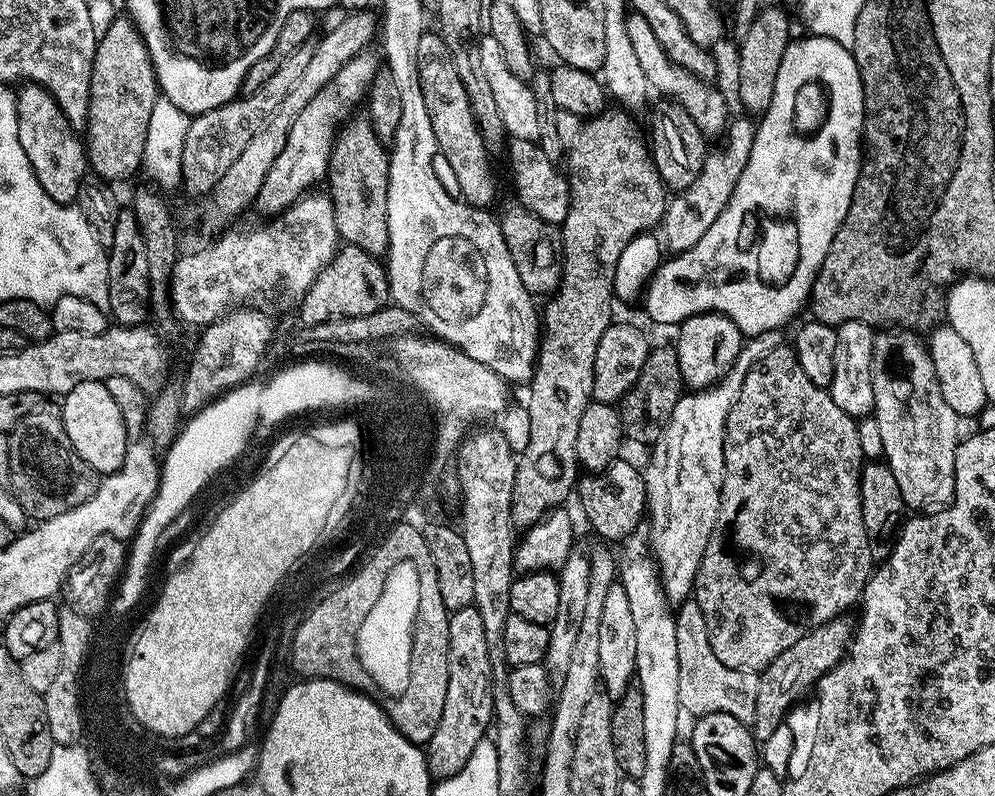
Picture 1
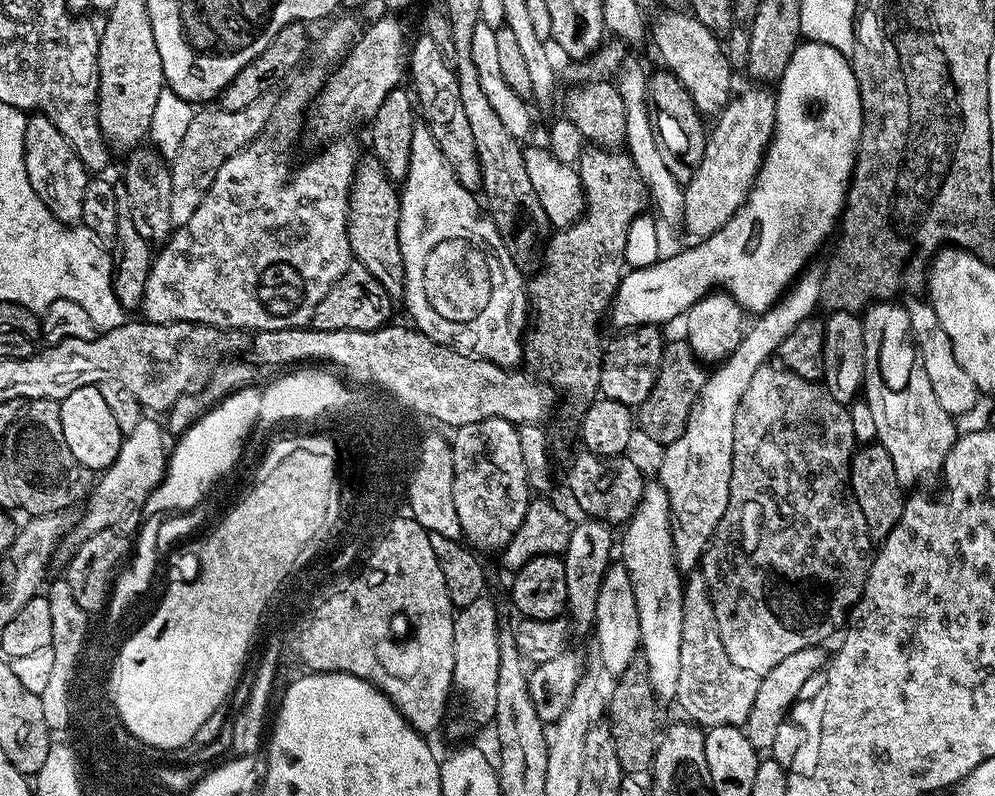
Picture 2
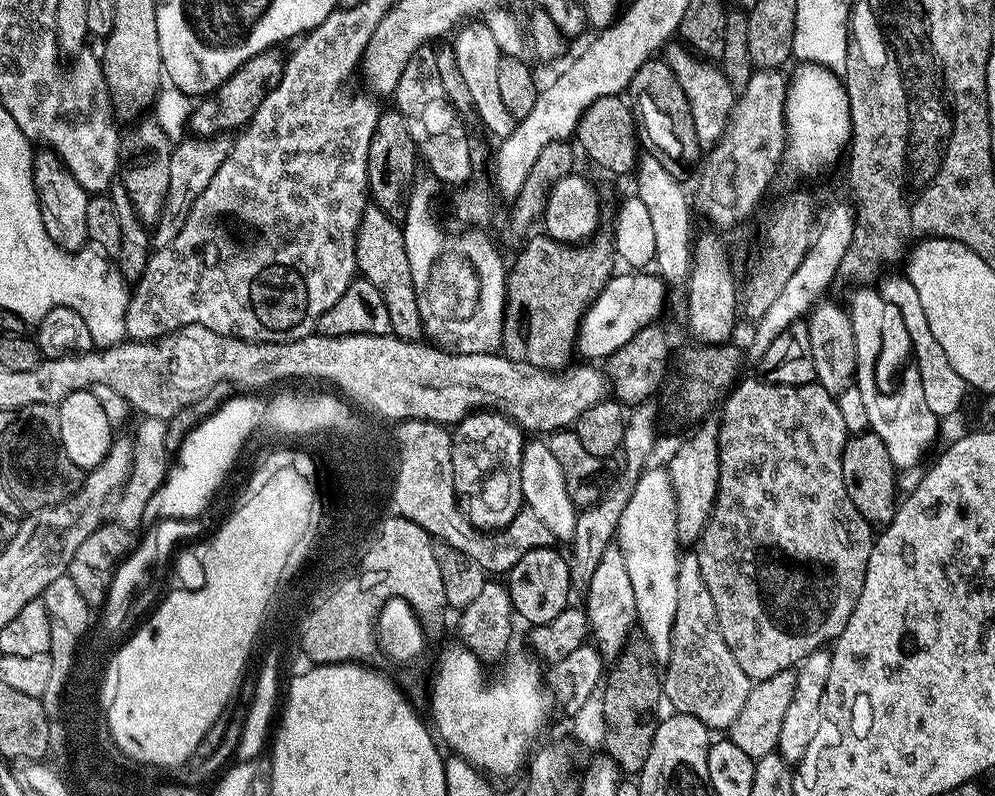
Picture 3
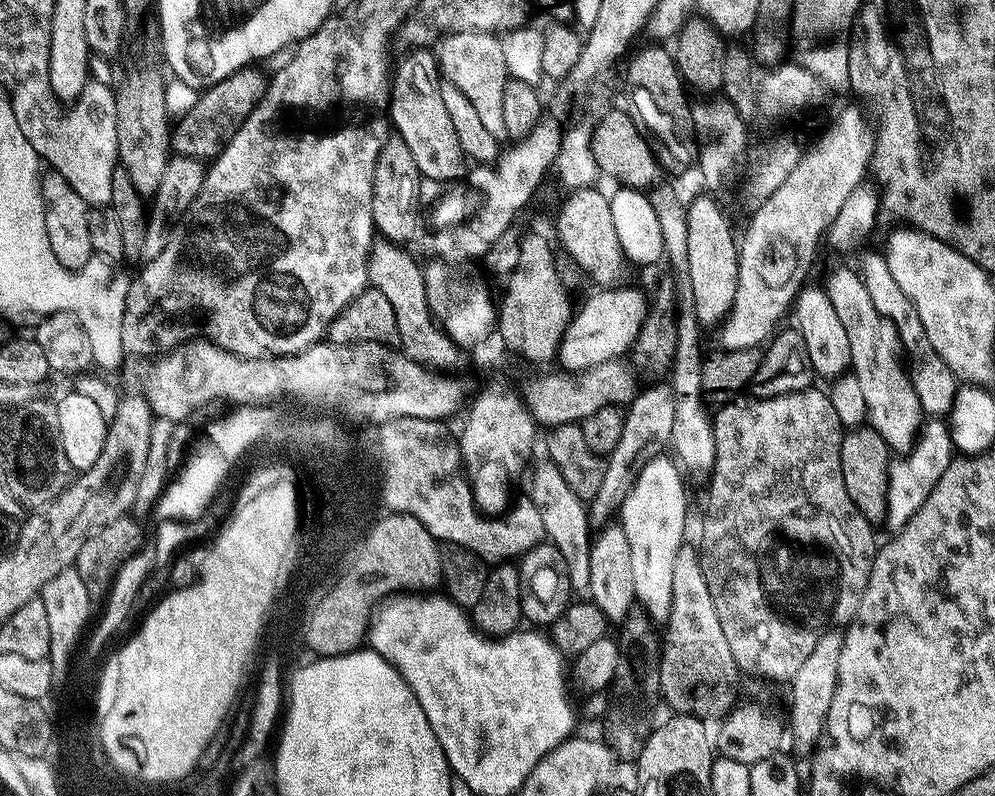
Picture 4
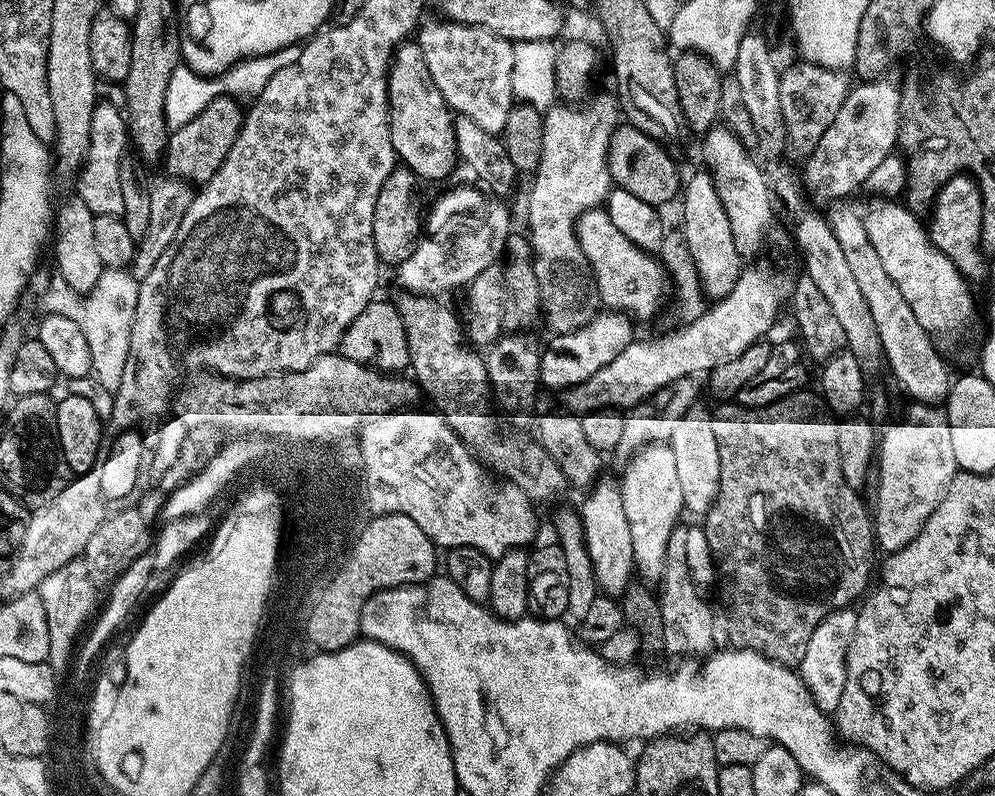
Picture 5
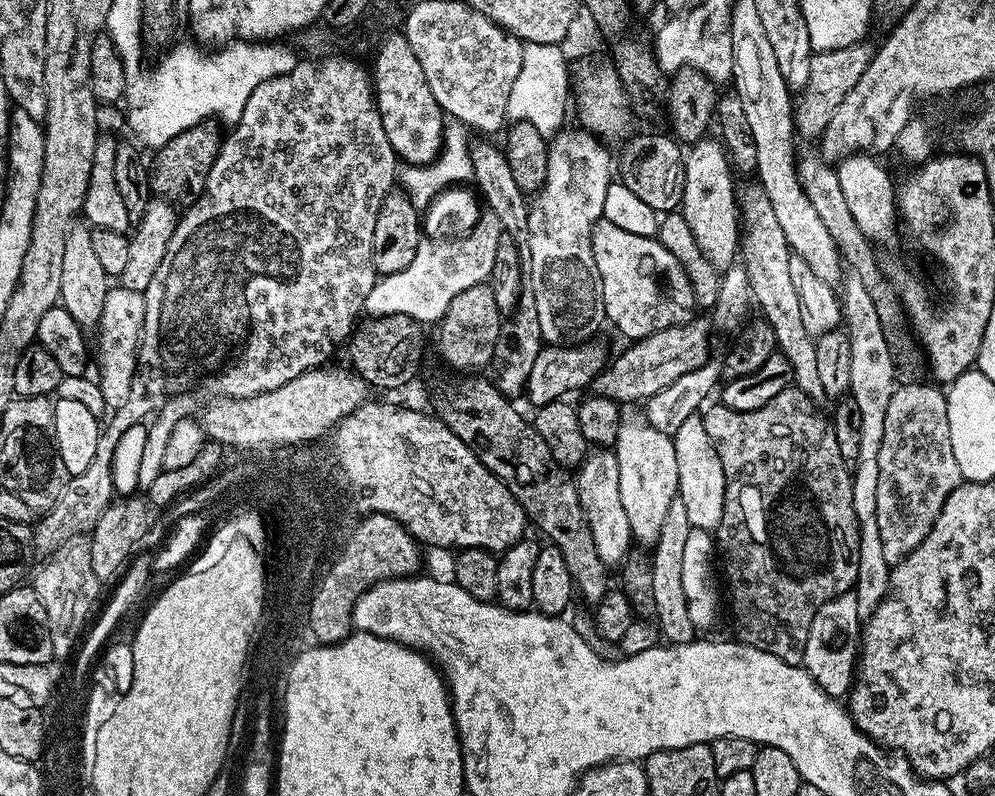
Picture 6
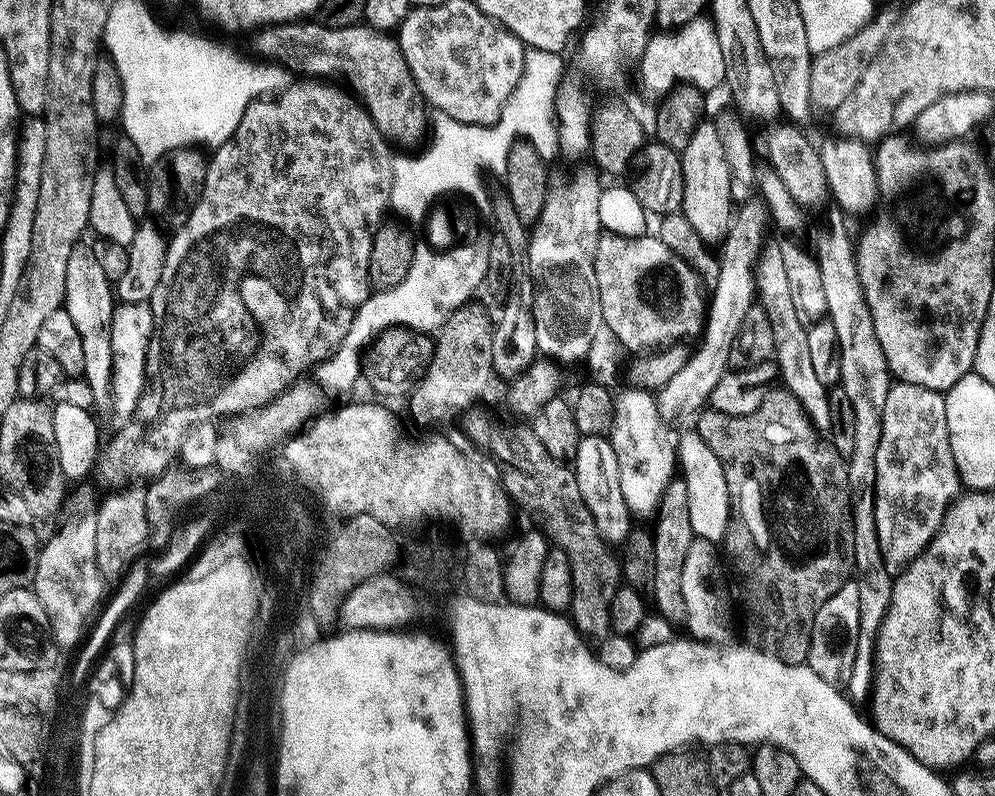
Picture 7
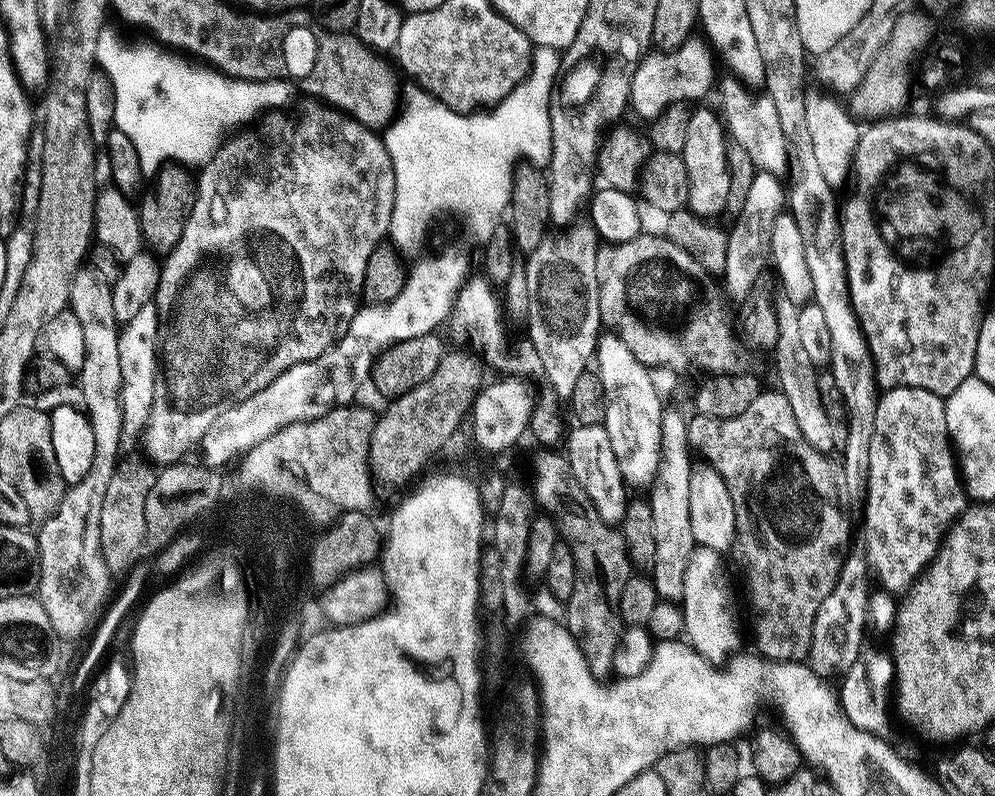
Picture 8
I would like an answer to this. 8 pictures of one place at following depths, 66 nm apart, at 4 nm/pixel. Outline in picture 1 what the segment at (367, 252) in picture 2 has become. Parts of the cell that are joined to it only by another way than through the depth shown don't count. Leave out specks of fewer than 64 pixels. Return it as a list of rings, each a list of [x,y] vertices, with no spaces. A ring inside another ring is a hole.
[[[352,118],[336,133],[332,157],[328,160],[326,188],[336,211],[336,228],[345,245],[365,248],[371,256],[383,257],[388,251],[388,158],[385,141],[376,137],[372,121]]]

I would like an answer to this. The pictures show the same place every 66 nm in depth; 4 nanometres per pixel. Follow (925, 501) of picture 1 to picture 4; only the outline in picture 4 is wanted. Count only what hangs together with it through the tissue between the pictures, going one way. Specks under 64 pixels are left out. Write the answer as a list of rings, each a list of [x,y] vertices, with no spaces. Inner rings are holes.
[[[840,266],[830,271],[822,286],[845,327],[850,345],[850,368],[864,395],[869,425],[880,433],[891,451],[903,454],[911,448],[924,413],[901,358],[897,330],[893,322],[876,310],[861,275],[853,267]]]

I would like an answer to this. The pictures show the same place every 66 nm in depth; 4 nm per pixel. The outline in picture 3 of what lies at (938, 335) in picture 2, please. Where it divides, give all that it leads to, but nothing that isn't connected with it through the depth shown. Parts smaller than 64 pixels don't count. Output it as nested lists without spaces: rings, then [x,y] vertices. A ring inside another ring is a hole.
[[[892,276],[884,281],[882,286],[880,285],[879,294],[885,301],[896,306],[904,318],[904,324],[912,344],[912,358],[921,376],[922,389],[924,389],[928,407],[939,418],[956,413],[968,394],[968,387],[965,380],[947,361],[942,346],[938,345],[937,339],[930,333],[929,322],[926,321],[922,302],[919,301],[918,292],[914,289],[913,284],[905,277]]]

